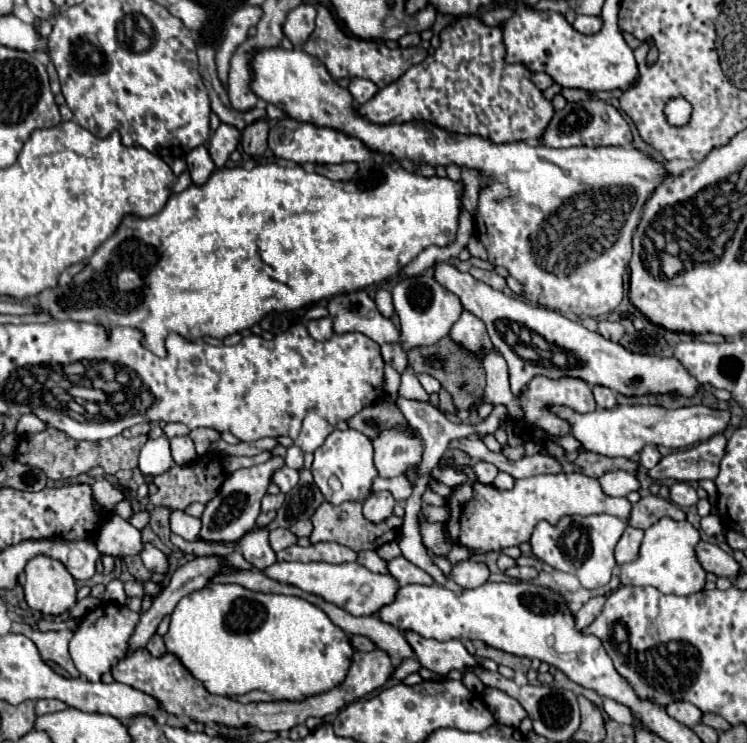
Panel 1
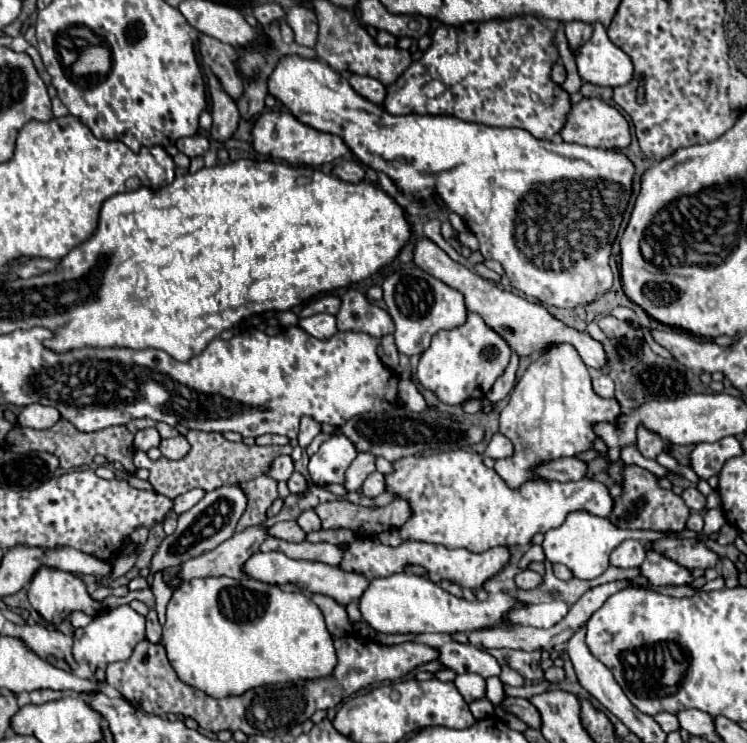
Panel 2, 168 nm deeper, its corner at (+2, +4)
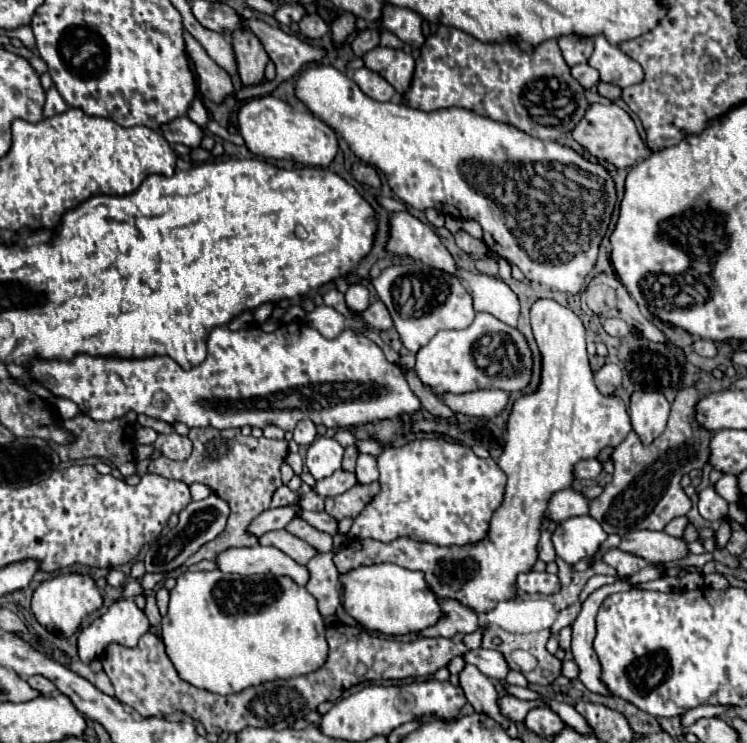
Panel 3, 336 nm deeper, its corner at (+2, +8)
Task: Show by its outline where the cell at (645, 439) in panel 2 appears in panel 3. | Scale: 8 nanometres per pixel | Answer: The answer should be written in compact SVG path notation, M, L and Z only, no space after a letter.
M634 391L630 395L628 415L632 429L638 433L644 445L652 443L664 429L670 413L670 403L656 391Z

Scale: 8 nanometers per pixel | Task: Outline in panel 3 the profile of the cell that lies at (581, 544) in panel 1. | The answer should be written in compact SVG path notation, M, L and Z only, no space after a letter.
M590 515L572 517L560 523L552 535L556 555L566 563L578 563L582 557L594 555L608 533Z

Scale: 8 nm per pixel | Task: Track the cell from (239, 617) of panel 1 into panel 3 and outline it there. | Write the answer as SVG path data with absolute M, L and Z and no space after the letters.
M186 571L176 579L176 587L170 591L170 609L162 619L162 639L166 653L176 665L180 677L194 687L230 695L240 693L246 687L254 687L274 679L292 679L308 675L322 667L328 655L328 643L324 637L326 623L318 613L316 599L306 587L296 585L290 577L276 575L228 575L214 571Z

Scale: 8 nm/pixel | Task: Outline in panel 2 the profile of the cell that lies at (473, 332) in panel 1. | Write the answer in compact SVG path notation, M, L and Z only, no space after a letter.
M468 313L466 323L454 329L438 331L432 339L432 345L422 353L418 369L414 373L426 389L434 391L436 397L448 405L460 405L474 397L484 397L494 381L502 375L510 361L510 347L506 341L486 327L484 319L478 313Z

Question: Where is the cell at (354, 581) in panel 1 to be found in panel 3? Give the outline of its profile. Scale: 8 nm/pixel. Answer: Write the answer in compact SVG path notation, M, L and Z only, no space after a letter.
M230 547L216 555L216 567L222 573L238 573L238 575L252 575L252 573L272 573L272 575L288 575L298 585L306 585L308 569L298 565L286 553L276 547Z

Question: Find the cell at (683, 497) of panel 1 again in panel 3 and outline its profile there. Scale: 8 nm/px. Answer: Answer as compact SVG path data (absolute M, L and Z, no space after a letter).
M706 487L700 491L698 511L708 521L722 521L728 517L728 503L714 491L714 487Z

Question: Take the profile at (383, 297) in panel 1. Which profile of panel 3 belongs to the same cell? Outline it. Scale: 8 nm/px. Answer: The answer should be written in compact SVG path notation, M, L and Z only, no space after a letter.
M352 285L352 287L348 287L344 297L346 297L348 309L352 309L352 311L364 311L370 305L370 301L368 301L370 295L368 295L368 289L364 285Z

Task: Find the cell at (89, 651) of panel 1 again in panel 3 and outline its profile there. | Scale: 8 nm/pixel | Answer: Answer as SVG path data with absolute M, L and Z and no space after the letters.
M132 599L116 601L102 617L94 619L78 635L78 653L84 663L102 657L104 649L112 643L134 647L138 639L150 629L142 609Z

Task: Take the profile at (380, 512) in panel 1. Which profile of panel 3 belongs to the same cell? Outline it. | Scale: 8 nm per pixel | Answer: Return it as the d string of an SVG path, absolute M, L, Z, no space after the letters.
M360 453L356 461L356 479L358 483L372 483L378 481L378 467L376 467L376 457Z

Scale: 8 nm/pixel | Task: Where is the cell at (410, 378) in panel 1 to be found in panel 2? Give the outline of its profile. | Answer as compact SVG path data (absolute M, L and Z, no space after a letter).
M406 267L388 275L382 283L388 313L394 319L396 347L400 353L412 357L422 355L430 347L430 339L442 329L454 329L466 321L464 297L460 291L448 287L420 267Z

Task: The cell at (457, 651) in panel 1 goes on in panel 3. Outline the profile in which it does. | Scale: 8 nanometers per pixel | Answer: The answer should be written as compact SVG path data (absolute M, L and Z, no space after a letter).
M480 647L476 651L466 653L464 661L476 665L484 675L488 675L490 679L498 679L498 681L506 679L508 671L510 671L504 655L500 651L496 651L496 649L482 649Z

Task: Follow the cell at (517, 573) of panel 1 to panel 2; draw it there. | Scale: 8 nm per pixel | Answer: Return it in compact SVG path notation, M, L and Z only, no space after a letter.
M524 569L524 571L520 571L520 573L514 577L514 581L516 581L516 585L518 585L520 589L534 589L534 587L538 587L538 585L542 583L542 575L538 575L538 573L532 571L532 569Z

